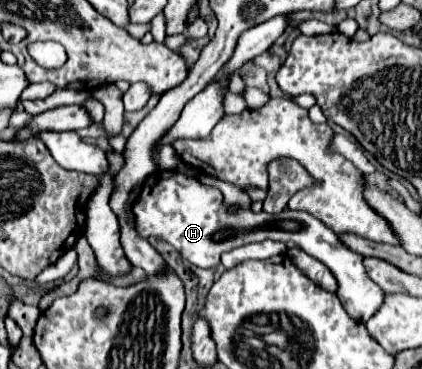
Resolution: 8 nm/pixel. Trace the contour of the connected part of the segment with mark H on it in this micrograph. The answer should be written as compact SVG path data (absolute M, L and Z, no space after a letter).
M164 171L164 175L150 175L146 179L134 203L134 215L136 231L142 237L154 235L168 241L178 253L182 253L184 259L202 269L216 267L224 251L232 251L254 241L292 241L308 255L322 261L334 273L334 277L338 279L338 299L342 301L346 313L352 319L366 323L382 305L384 291L368 279L366 269L362 265L364 257L344 247L332 229L328 229L324 223L320 223L306 211L284 209L278 215L268 215L264 211L254 213L252 209L238 207L236 213L230 213L218 189L198 183L194 177L176 171Z

